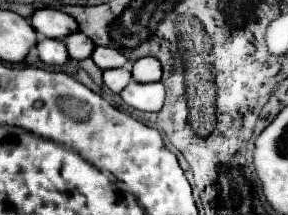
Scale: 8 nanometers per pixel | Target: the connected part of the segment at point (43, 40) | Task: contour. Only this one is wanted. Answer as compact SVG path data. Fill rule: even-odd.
M40 37L36 43L36 51L40 61L46 65L64 65L68 61L68 51L62 41L50 39L50 37Z

